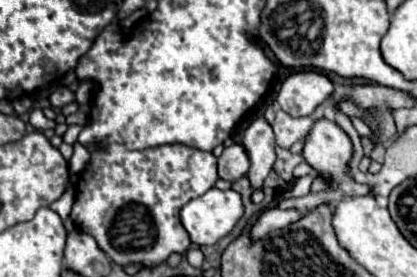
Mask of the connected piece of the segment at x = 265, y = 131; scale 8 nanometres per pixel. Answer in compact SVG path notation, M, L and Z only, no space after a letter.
M257 118L243 136L243 146L247 148L251 168L247 172L255 188L263 186L263 180L273 168L275 162L275 134L271 124L265 118Z

